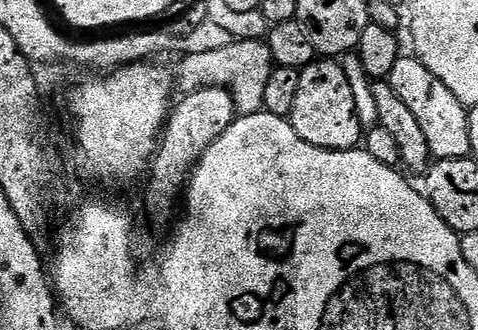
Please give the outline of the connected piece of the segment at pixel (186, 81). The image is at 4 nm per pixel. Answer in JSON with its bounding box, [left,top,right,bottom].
[181,40,276,117]

